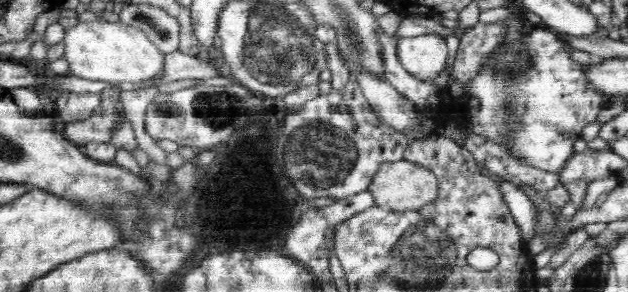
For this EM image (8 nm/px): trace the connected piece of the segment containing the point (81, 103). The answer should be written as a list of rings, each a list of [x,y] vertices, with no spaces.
[[[64,92],[57,99],[60,115],[58,123],[71,123],[90,119],[102,104],[102,94],[75,94]]]

